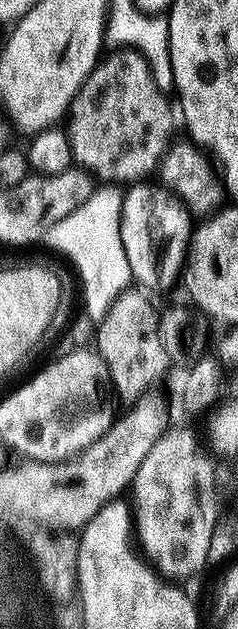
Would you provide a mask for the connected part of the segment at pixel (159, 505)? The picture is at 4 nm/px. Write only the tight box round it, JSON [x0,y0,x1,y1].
[133,433,215,580]

